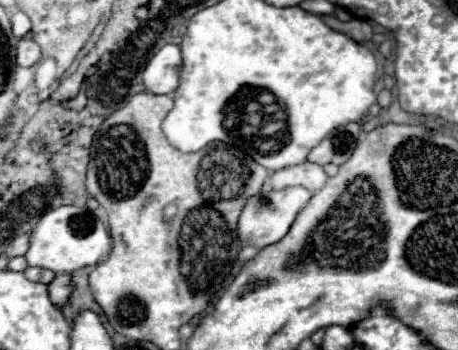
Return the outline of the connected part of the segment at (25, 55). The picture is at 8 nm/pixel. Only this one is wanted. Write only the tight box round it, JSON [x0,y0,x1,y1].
[17,37,41,67]

